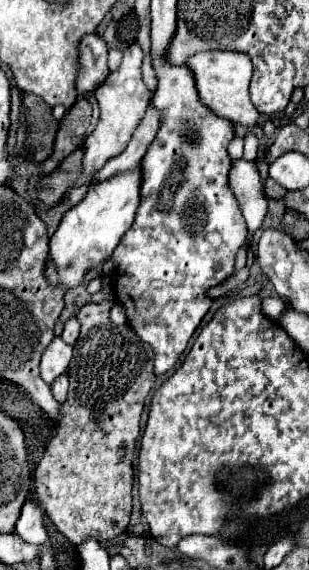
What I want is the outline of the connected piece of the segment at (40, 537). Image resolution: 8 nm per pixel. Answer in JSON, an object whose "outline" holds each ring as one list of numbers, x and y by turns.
{"outline":[[28,500,22,508,22,514,16,522,16,534,28,542,28,544,44,544,48,538,46,526,44,526,44,510,40,504]]}

